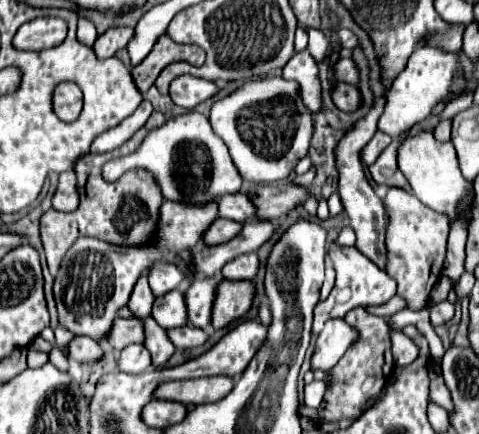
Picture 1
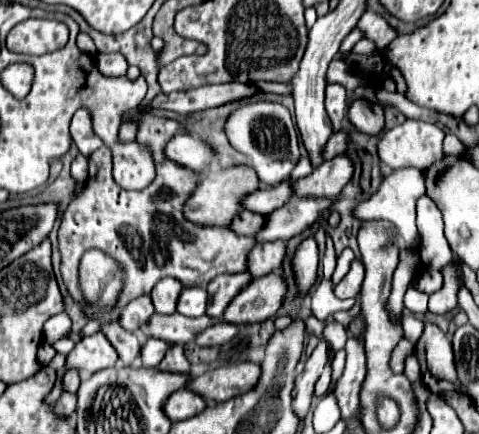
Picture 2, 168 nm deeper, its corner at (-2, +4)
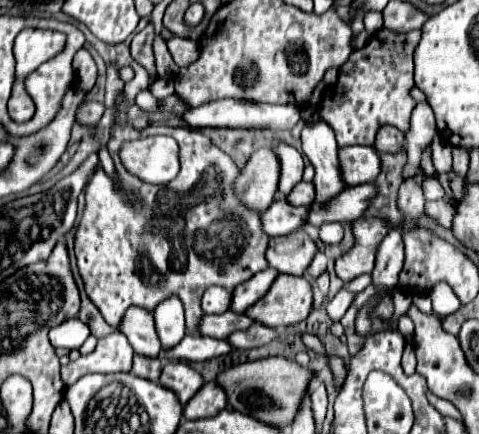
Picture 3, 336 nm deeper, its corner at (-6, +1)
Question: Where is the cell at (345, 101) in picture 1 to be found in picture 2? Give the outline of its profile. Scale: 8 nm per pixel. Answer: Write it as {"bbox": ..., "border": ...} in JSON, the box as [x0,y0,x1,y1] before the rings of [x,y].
{"bbox":[346,99,384,133],"border":[[[354,99],[346,109],[348,121],[362,133],[378,133],[384,127],[384,113],[378,103],[366,99]]]}

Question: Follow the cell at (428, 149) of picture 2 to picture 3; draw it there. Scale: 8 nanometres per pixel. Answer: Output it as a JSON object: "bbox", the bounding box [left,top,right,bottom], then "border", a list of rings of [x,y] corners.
{"bbox":[432,138,452,172],"border":[[[440,138],[432,140],[432,158],[434,158],[436,170],[442,170],[442,172],[452,170],[452,146],[446,144],[444,140]]]}

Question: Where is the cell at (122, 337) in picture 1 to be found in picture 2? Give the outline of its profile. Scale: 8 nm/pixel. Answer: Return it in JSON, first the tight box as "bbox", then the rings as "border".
{"bbox":[142,313,216,345],"border":[[[154,313],[150,317],[148,323],[142,325],[142,335],[146,339],[154,337],[154,339],[162,339],[162,341],[168,341],[168,343],[178,343],[178,345],[186,345],[190,341],[194,341],[194,337],[214,325],[216,321],[202,315],[198,319],[190,319],[190,317],[184,317],[180,313],[170,313],[170,315],[162,315],[162,313]]]}

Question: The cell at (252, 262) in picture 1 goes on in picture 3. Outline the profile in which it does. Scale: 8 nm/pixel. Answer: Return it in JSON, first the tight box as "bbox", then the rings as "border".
{"bbox":[266,230,318,276],"border":[[[296,230],[286,236],[276,236],[270,240],[266,260],[272,268],[282,274],[302,276],[312,262],[318,246],[306,230]]]}

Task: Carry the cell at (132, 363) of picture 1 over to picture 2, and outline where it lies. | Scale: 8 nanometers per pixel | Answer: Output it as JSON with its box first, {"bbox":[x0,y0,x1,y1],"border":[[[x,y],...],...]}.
{"bbox":[140,339,170,367],"border":[[[148,339],[142,349],[140,349],[140,361],[142,361],[142,367],[156,367],[164,353],[166,353],[166,347],[170,347],[170,343],[166,341],[158,341],[158,339]]]}

